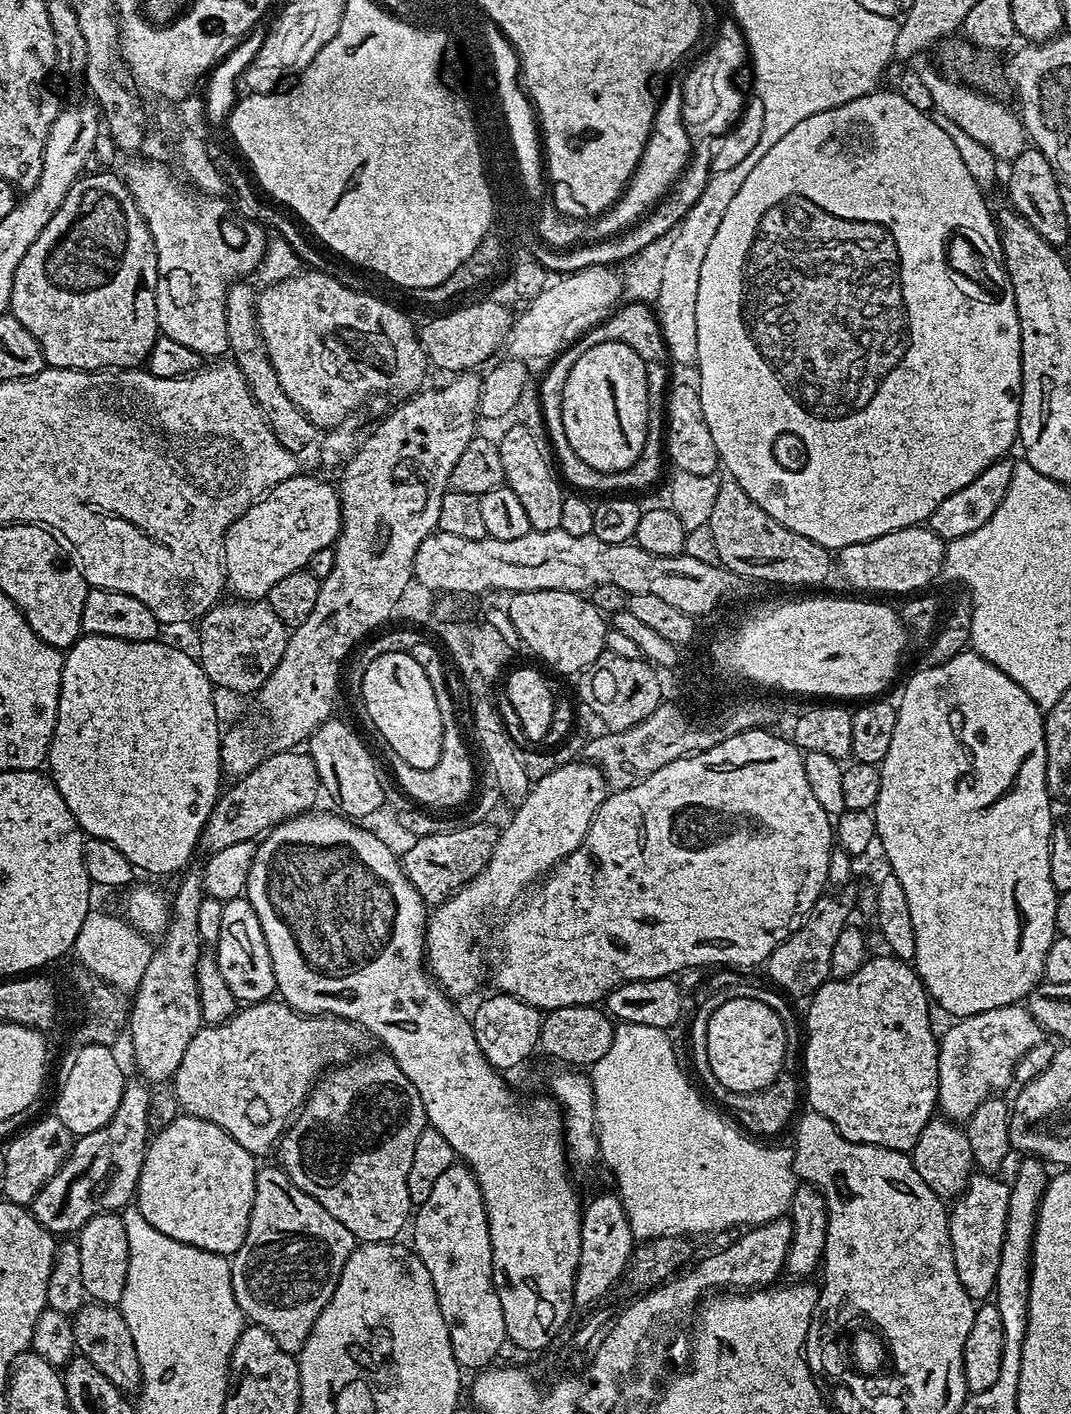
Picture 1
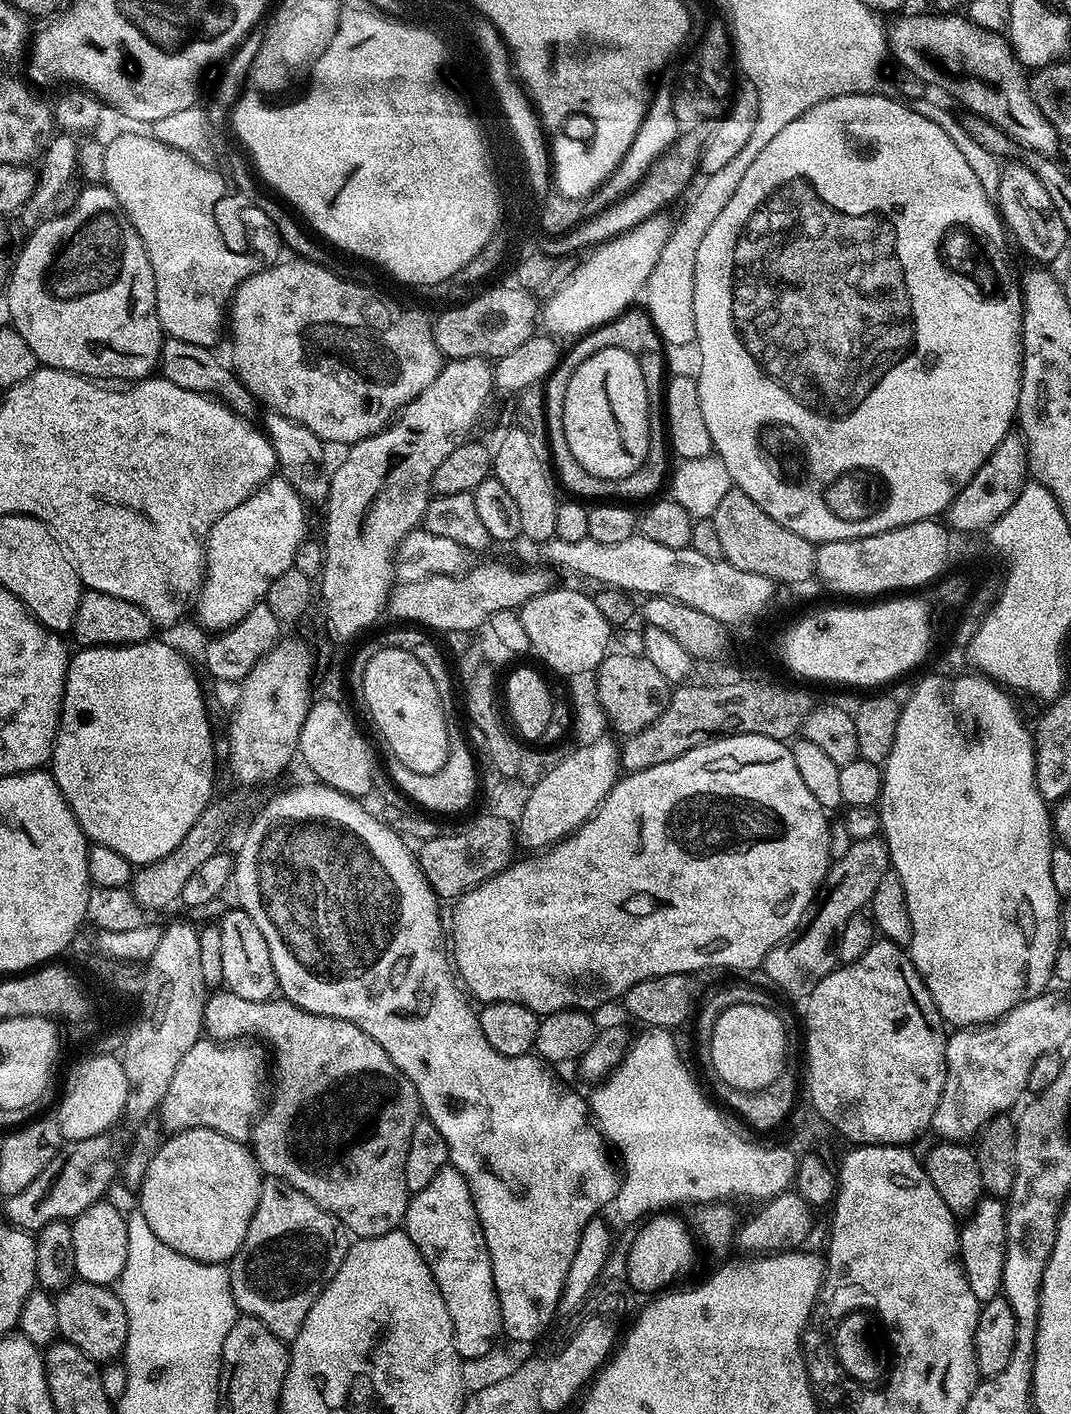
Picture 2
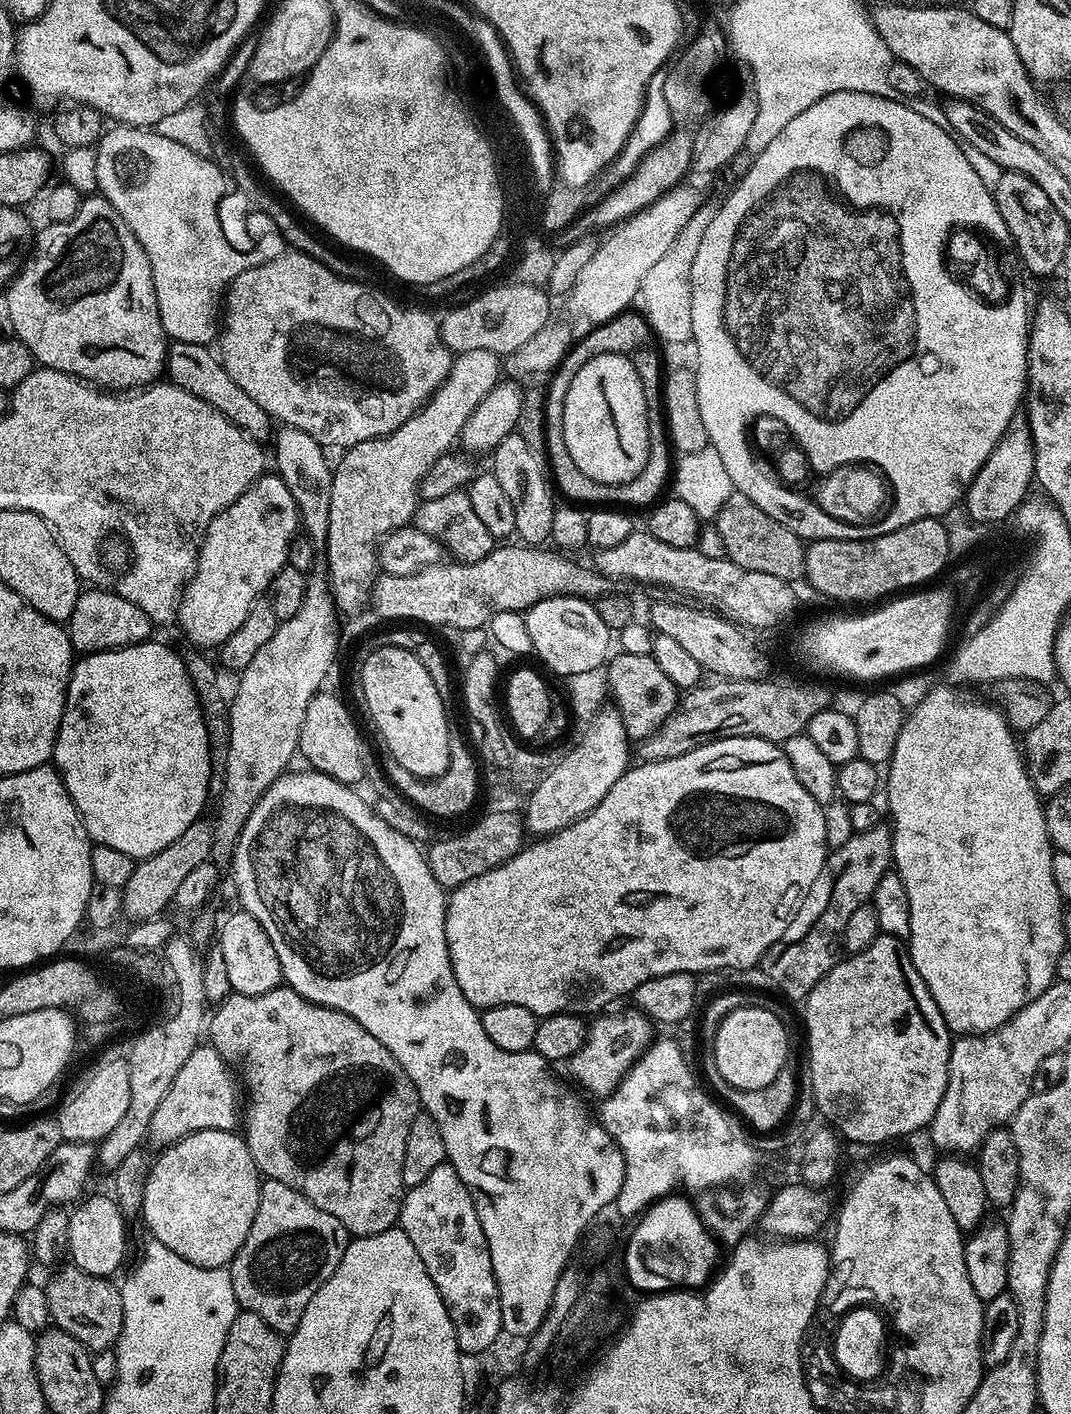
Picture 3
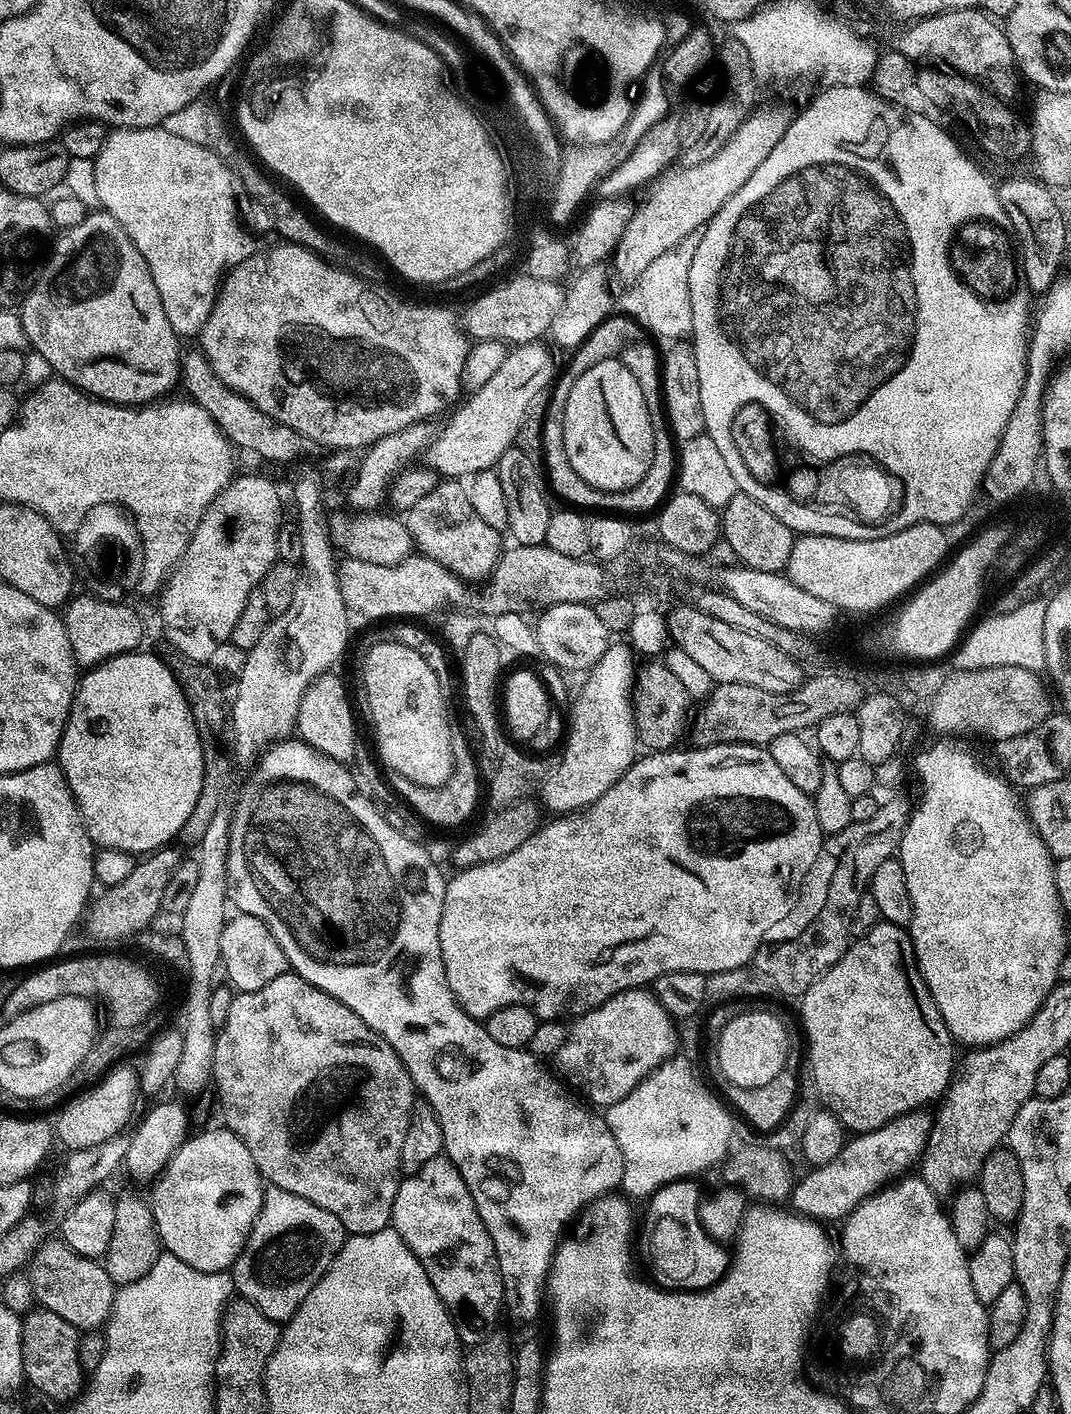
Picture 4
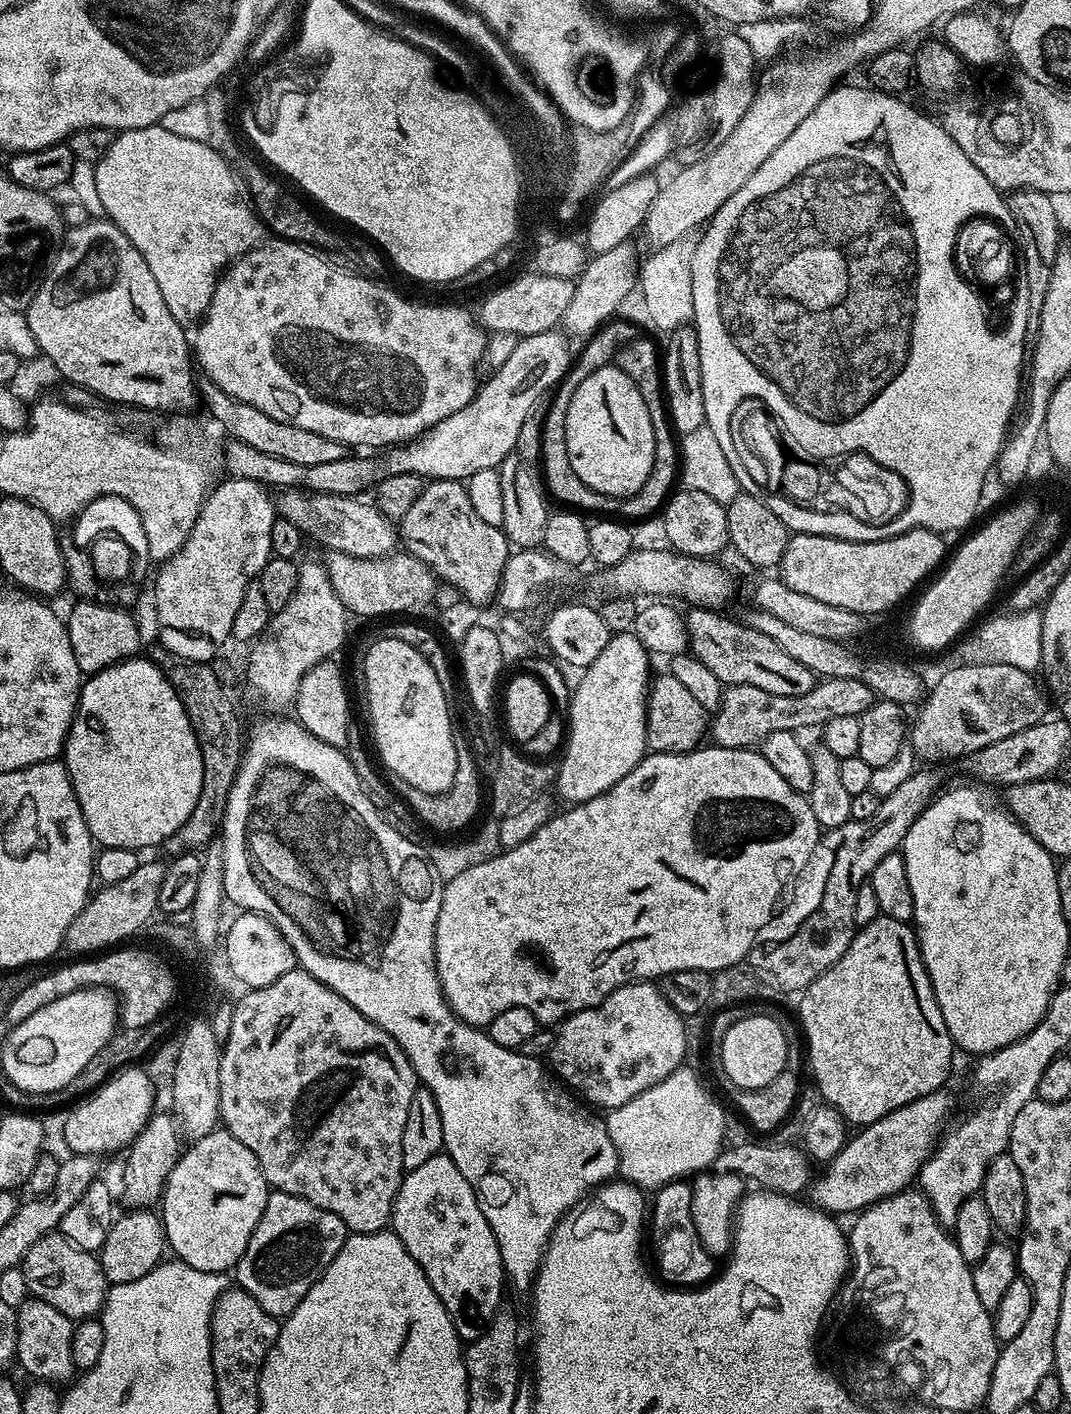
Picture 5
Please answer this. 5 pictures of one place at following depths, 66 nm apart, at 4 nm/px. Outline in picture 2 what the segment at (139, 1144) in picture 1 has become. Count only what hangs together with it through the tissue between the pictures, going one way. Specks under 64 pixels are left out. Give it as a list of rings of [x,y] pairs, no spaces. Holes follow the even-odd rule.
[[[112,1134],[82,1138],[65,1143],[60,1152],[48,1163],[46,1170],[18,1194],[3,1201],[7,1219],[18,1228],[33,1234],[47,1224],[71,1222],[82,1210],[105,1199],[118,1176],[116,1140]]]

